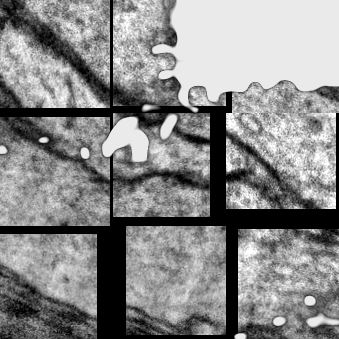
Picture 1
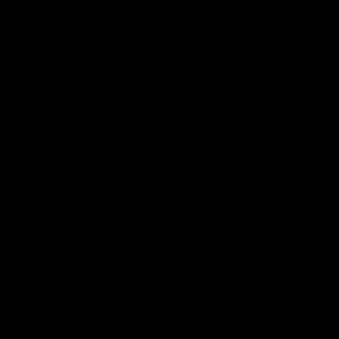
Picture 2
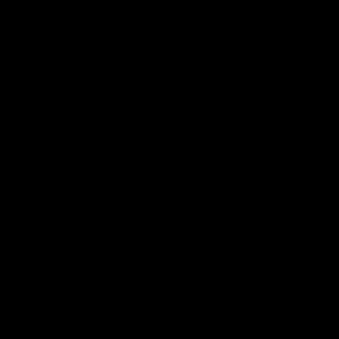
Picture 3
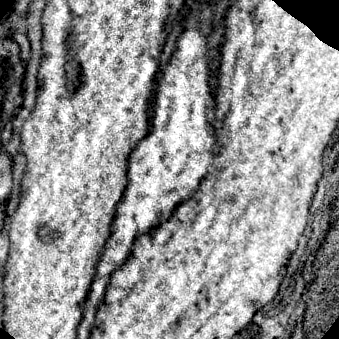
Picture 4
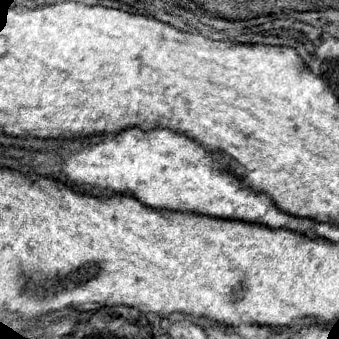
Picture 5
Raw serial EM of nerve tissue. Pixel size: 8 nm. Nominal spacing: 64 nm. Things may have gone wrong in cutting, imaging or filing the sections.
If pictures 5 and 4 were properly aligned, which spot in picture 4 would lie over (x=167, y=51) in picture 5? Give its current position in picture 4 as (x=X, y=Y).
(x=287, y=186)

